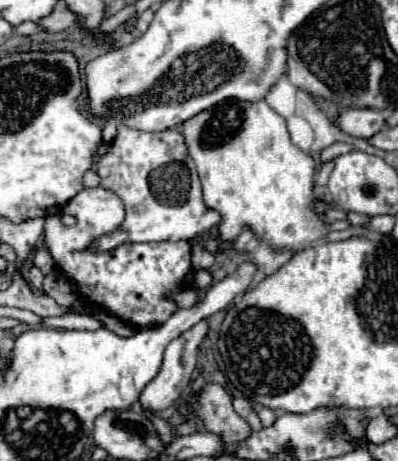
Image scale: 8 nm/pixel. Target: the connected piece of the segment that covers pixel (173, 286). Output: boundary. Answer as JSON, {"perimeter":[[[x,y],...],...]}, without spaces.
{"perimeter":[[[95,187],[95,189],[83,189],[79,191],[71,201],[63,207],[63,214],[75,217],[75,225],[65,227],[59,219],[59,215],[49,215],[45,219],[45,247],[51,251],[57,269],[69,277],[69,281],[73,283],[75,291],[81,291],[81,297],[101,305],[103,309],[111,311],[117,317],[123,317],[123,321],[129,325],[135,325],[137,329],[147,329],[147,325],[151,321],[155,323],[165,323],[167,317],[171,317],[171,313],[177,311],[175,303],[171,299],[165,299],[169,293],[179,293],[183,289],[183,279],[191,273],[191,245],[187,241],[163,241],[163,243],[151,243],[151,245],[123,245],[123,249],[115,249],[115,253],[83,253],[83,245],[87,245],[87,241],[91,241],[91,237],[99,237],[99,233],[111,233],[111,229],[115,229],[115,225],[119,225],[119,221],[123,221],[123,203],[119,201],[119,197],[115,197],[115,193],[107,193],[107,189],[103,187]]]}

